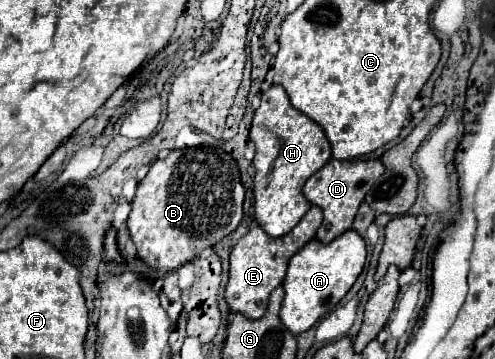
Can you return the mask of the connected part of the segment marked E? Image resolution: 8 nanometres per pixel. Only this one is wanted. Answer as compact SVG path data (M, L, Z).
M312 205L308 213L298 221L298 225L282 235L282 237L270 237L262 227L252 227L232 249L230 253L230 279L226 285L226 303L230 311L242 313L248 319L258 319L268 309L268 297L274 287L278 287L286 275L290 257L304 247L310 239L316 237L316 231L322 223L322 209Z

